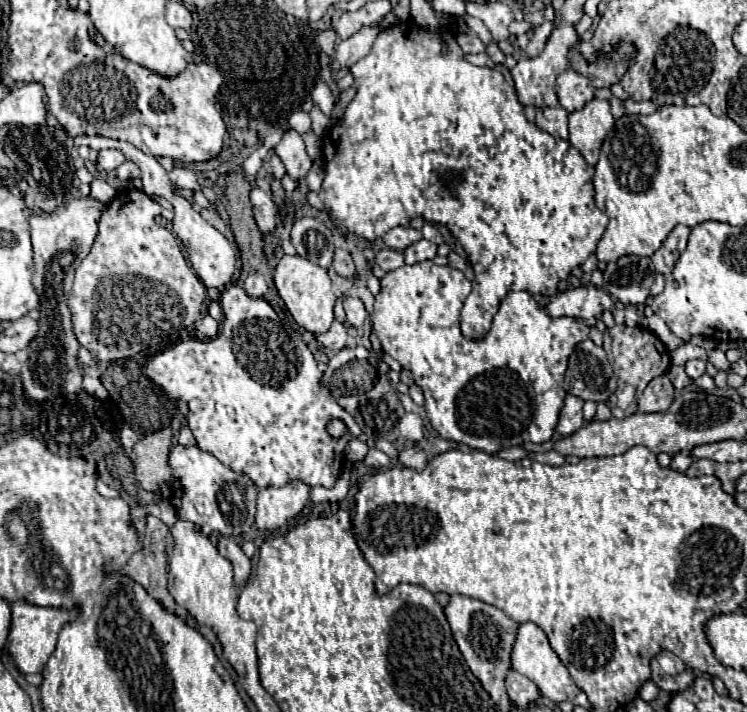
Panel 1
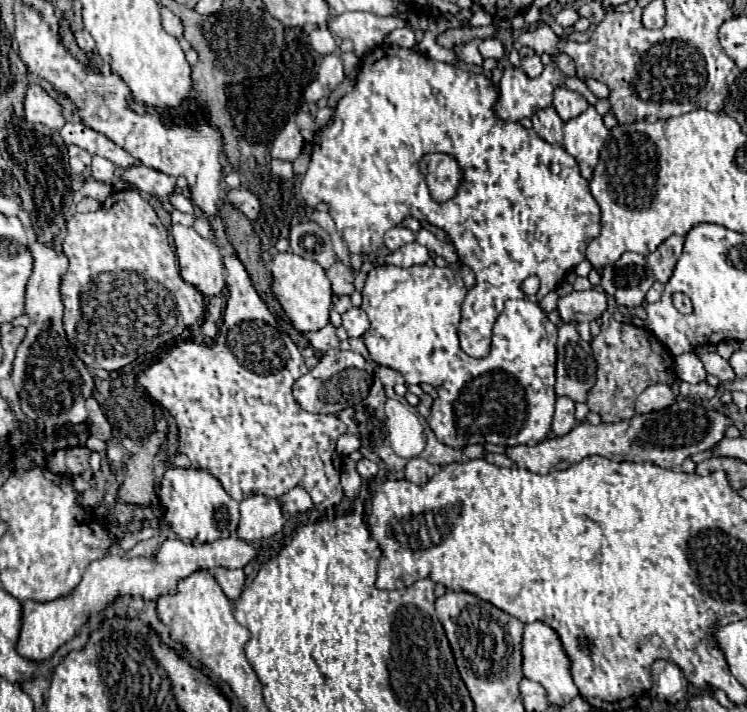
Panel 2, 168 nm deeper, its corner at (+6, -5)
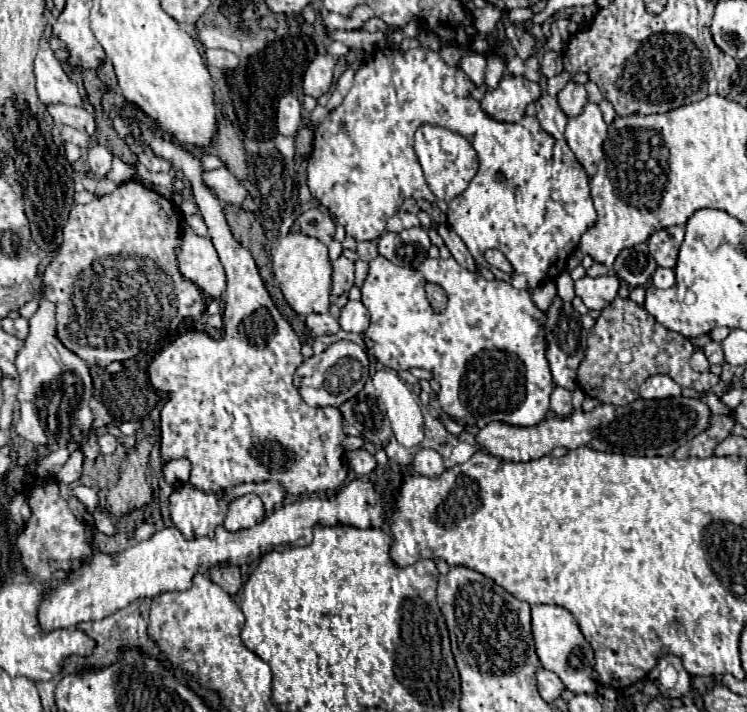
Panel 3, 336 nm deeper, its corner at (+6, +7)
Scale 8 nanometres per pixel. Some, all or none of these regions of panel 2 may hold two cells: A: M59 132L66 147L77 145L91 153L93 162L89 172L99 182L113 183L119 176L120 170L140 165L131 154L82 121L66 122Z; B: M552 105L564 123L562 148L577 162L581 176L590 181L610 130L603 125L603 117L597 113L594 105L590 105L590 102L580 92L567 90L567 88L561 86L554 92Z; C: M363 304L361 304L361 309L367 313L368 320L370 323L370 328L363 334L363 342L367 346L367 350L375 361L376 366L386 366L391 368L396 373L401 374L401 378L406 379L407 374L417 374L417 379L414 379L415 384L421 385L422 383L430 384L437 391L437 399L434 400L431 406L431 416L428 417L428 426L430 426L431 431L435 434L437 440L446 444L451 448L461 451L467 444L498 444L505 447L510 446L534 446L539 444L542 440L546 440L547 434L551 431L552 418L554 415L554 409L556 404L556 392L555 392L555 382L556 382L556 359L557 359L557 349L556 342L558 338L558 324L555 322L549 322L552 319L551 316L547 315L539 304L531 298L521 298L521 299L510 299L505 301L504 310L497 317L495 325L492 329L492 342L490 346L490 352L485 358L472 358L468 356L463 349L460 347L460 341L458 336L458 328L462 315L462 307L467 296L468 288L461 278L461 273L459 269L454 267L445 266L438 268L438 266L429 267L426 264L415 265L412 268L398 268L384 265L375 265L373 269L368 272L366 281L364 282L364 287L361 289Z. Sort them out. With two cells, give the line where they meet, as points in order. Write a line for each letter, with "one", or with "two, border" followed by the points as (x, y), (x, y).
A: two, border (92, 155), (106, 157), (119, 171)
B: two, border (590, 105), (580, 114), (563, 122)
C: one

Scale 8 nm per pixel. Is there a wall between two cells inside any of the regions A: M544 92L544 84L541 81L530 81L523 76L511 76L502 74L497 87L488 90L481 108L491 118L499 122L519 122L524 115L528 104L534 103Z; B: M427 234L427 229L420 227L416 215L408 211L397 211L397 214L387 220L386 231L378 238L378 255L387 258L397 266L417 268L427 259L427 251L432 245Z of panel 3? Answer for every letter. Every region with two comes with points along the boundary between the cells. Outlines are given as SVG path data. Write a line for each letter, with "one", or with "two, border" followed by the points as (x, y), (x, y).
A: one
B: two, border (419, 227), (413, 226), (398, 232), (386, 231)

